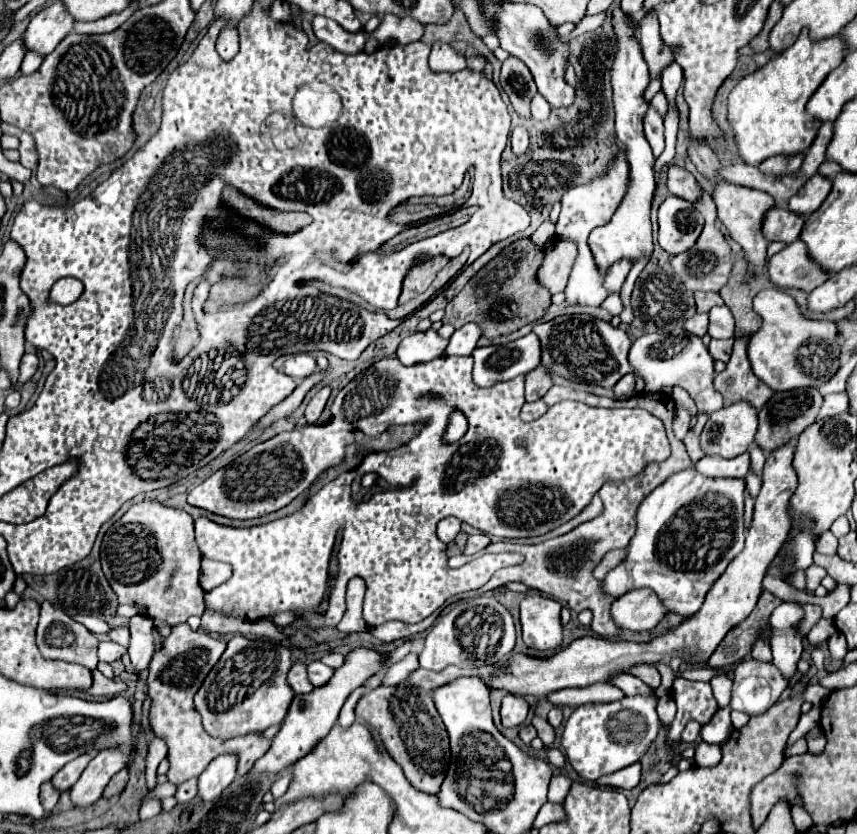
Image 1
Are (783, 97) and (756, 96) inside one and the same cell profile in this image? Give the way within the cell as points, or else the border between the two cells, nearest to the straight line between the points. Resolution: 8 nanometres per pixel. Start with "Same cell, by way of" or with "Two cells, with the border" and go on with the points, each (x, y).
Same cell, by way of (769, 103)

